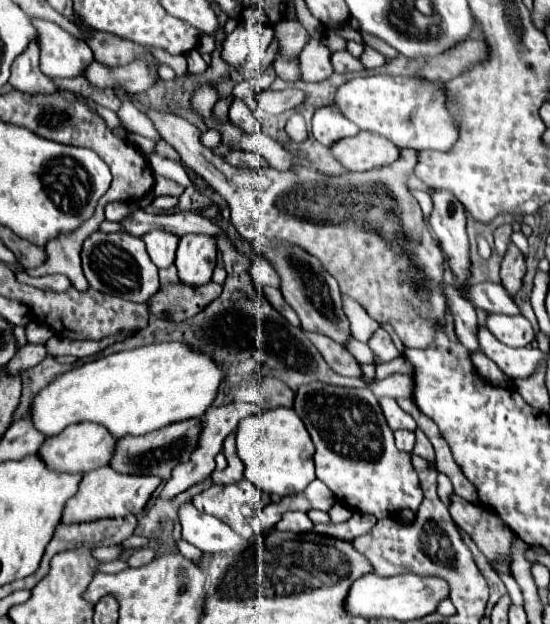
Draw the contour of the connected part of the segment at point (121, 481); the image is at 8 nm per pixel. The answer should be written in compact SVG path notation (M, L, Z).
M98 467L90 473L82 475L82 481L78 485L76 495L66 503L62 521L64 523L88 523L90 519L112 519L112 517L126 517L126 515L138 515L154 489L162 483L158 477L138 477L138 475L120 475L110 467Z

